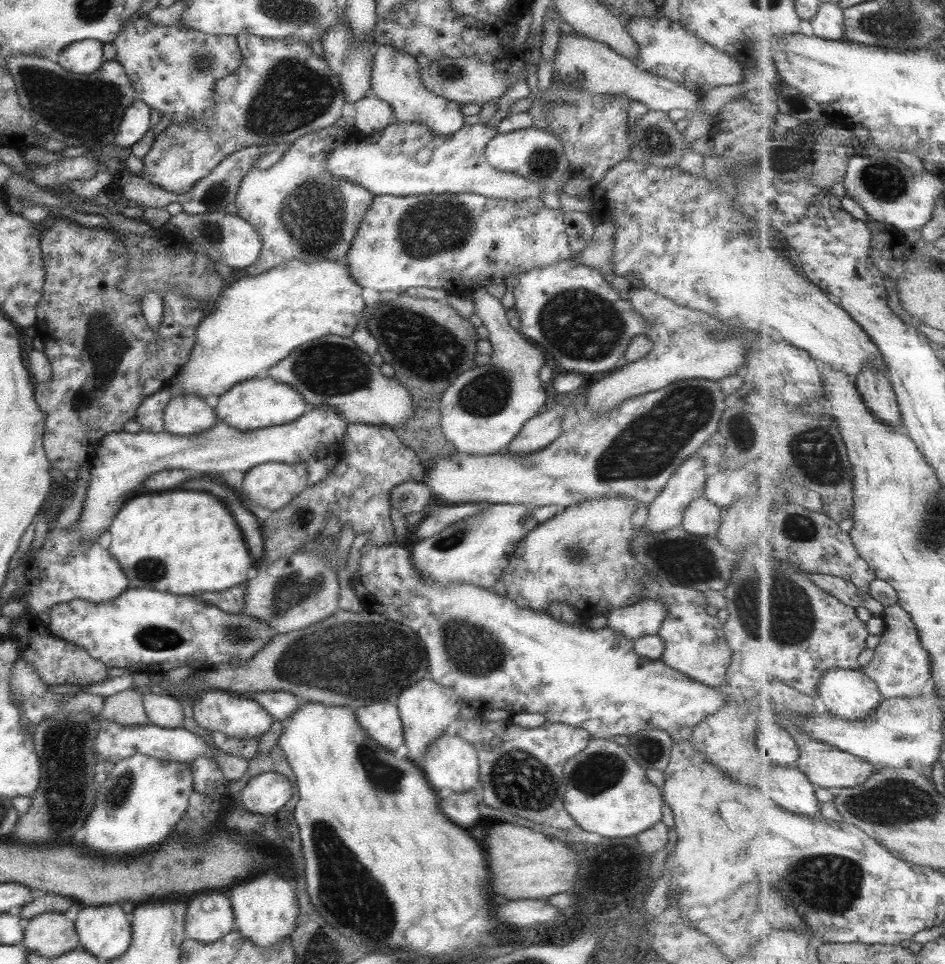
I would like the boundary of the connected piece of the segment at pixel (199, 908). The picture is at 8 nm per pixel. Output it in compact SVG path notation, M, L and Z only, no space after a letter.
M229 889L197 892L187 899L184 936L200 943L210 943L232 930L233 915Z

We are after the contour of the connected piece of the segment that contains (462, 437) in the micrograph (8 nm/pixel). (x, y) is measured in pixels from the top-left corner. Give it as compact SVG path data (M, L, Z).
M481 286L471 288L467 296L473 302L475 317L487 331L486 339L491 345L491 370L469 369L453 379L439 400L439 427L445 440L452 444L457 453L487 456L505 449L521 426L541 412L545 392L538 372L545 365L545 360L538 348L509 327L506 310L499 298L493 298Z

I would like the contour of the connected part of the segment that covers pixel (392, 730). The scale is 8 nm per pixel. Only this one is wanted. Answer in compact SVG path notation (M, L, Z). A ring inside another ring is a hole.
M381 701L353 711L360 729L387 752L393 754L403 744L402 724L393 702Z

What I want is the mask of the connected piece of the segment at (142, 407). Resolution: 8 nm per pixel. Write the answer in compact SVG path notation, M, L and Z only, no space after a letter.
M167 385L139 403L134 420L140 431L154 433L163 431L162 412L172 394L170 386Z

